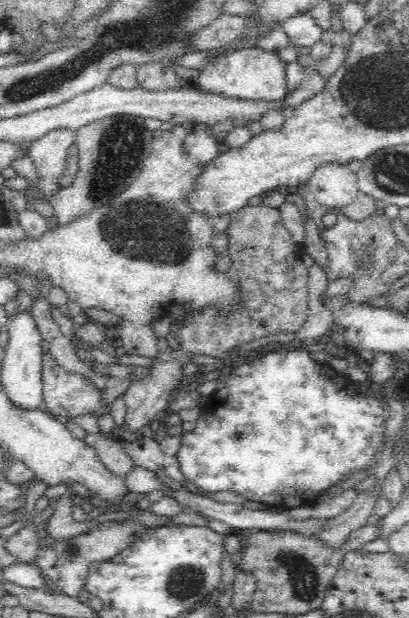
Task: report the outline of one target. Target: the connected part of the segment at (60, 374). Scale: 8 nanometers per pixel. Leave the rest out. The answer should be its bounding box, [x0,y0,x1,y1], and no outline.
[42,352,111,421]

